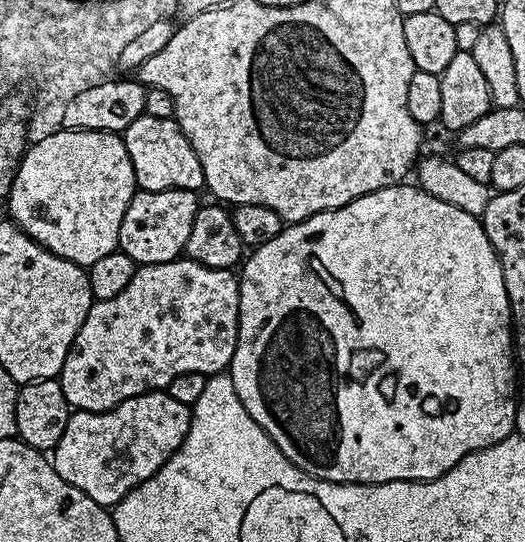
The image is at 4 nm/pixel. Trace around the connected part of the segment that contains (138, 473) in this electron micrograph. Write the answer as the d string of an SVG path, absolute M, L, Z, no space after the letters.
M168 391L144 393L102 413L78 409L70 412L63 439L59 439L57 446L52 449L51 460L55 471L59 471L59 475L67 479L67 483L71 483L71 487L79 487L79 491L95 499L95 503L112 507L119 504L136 485L151 479L151 475L155 475L155 471L159 471L159 467L163 467L163 463L171 459L171 455L183 443L192 418L190 406L171 399Z

